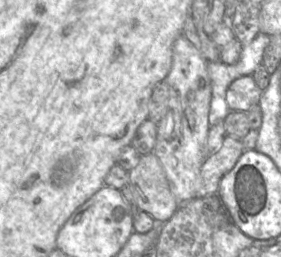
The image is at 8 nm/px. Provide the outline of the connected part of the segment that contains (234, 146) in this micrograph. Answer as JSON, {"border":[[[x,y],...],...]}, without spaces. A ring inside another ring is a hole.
{"border":[[[226,136],[220,148],[208,155],[196,181],[196,198],[217,194],[220,180],[243,153],[241,140]]]}

